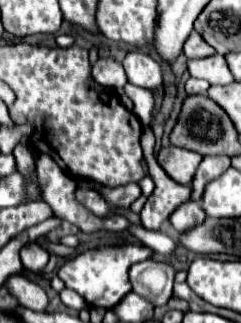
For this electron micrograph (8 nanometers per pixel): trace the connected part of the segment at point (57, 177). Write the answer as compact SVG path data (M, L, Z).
M35 157L35 163L37 163L37 177L39 177L39 189L41 189L41 201L45 201L51 209L53 209L53 217L57 219L63 219L63 221L69 221L84 233L93 233L97 230L111 231L112 233L120 233L129 227L130 222L122 215L114 215L111 219L100 219L96 217L92 212L83 207L77 199L75 199L75 179L65 175L49 157Z

